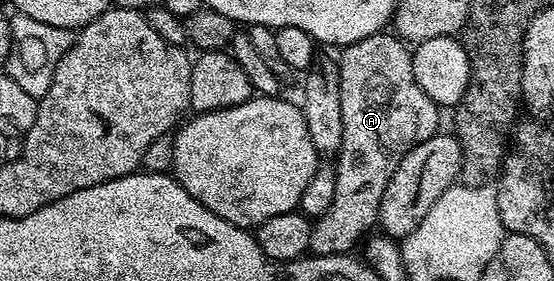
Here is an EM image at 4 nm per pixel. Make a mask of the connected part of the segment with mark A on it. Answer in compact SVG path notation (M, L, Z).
M383 31L345 46L341 53L342 58L337 58L336 64L340 79L340 115L344 119L344 135L342 148L336 157L336 195L332 199L332 207L328 207L326 214L313 222L310 230L309 252L315 257L341 253L350 255L355 252L358 240L359 245L363 240L362 235L368 229L375 228L384 187L388 187L388 179L392 179L400 159L412 151L412 147L424 143L424 139L433 137L440 129L439 106L428 99L420 83L416 83L416 75L412 71L412 53L401 37Z

